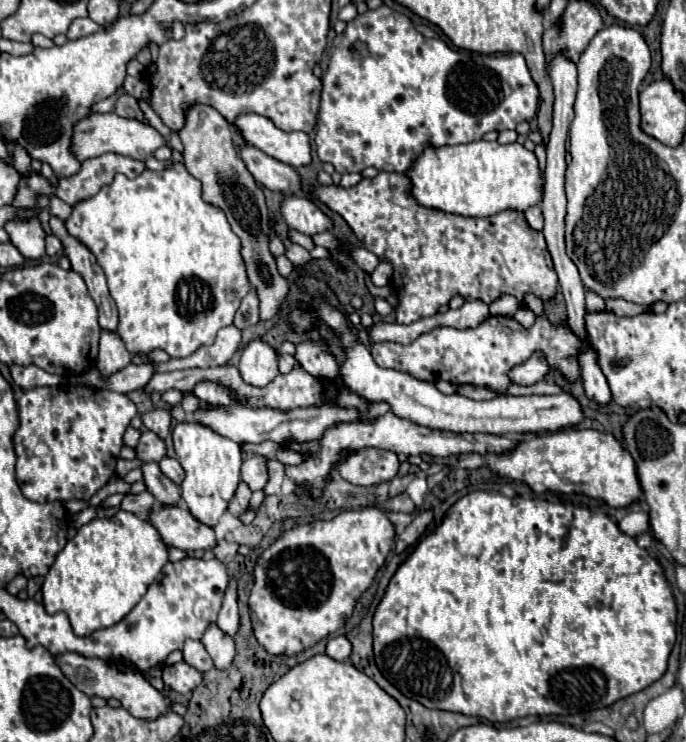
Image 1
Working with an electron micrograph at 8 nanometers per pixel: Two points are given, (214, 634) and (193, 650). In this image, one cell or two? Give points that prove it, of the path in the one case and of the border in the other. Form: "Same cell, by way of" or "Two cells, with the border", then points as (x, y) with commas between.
Two cells, with the border (201, 640), (201, 642), (204, 644), (204, 647), (206, 648), (206, 651), (208, 651), (208, 653), (210, 654), (210, 657), (214, 662), (215, 668)

